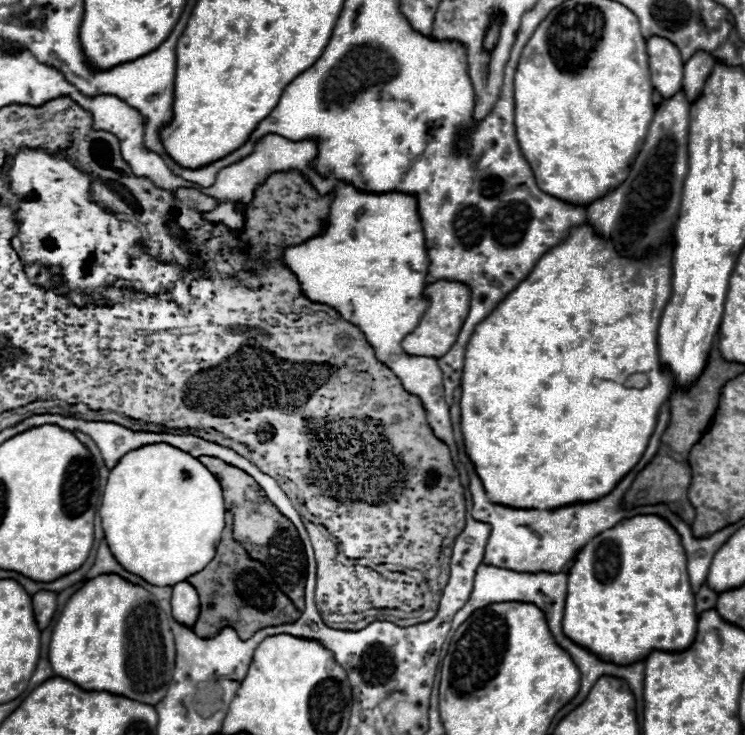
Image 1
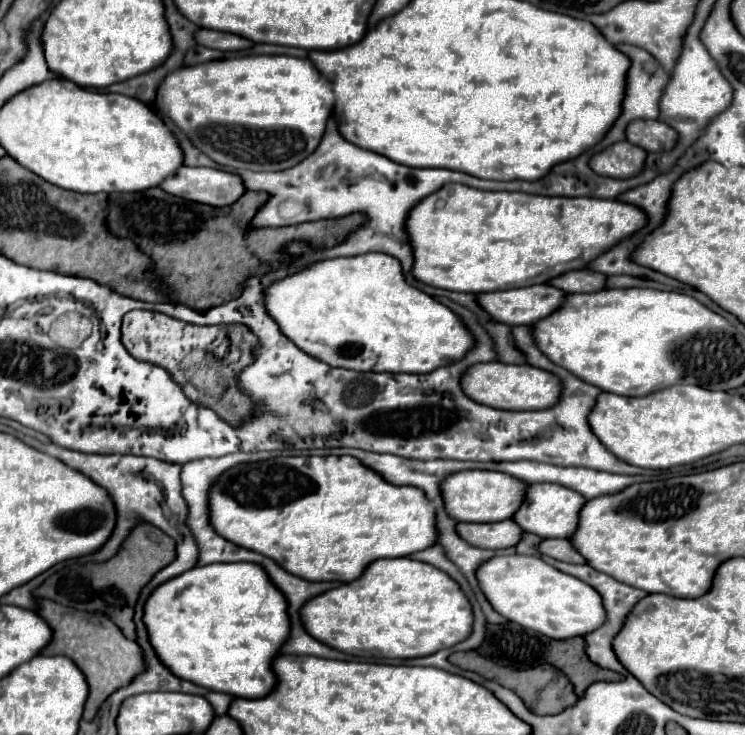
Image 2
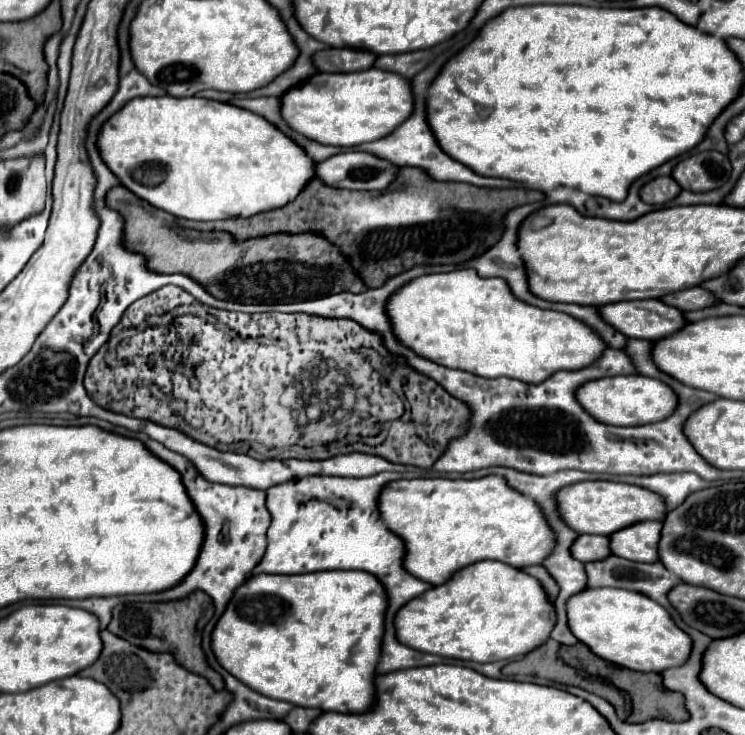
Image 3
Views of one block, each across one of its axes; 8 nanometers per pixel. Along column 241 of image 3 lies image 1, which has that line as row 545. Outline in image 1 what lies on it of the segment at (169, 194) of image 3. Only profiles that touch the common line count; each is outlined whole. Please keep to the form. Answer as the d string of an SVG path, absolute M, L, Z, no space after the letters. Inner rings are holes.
M148 444L120 458L116 468L110 470L100 506L102 528L110 552L124 570L144 578L152 586L174 586L206 568L216 554L224 530L224 512L222 486L216 476L212 476L212 472L194 456L188 456L170 444Z

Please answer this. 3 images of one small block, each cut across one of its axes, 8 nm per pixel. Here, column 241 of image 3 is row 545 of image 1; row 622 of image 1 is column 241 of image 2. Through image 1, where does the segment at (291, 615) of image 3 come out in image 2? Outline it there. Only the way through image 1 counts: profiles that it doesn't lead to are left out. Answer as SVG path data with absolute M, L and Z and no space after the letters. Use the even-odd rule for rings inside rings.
M236 562L236 564L208 564L208 566L194 566L190 568L190 572L184 572L180 576L176 576L174 580L168 580L164 584L160 584L146 600L144 604L144 624L148 630L148 640L150 644L154 644L154 650L158 652L158 656L162 656L162 660L166 660L166 664L170 664L170 672L182 680L188 680L192 684L204 686L208 690L218 690L218 692L226 692L230 696L238 696L238 698L262 698L270 692L270 688L274 688L276 680L274 680L274 672L272 672L272 658L278 656L280 646L284 644L286 636L290 634L290 622L286 616L286 598L282 596L282 592L278 592L278 588L274 588L274 584L270 584L270 580L266 578L266 572L258 566L258 564L250 564L250 562ZM190 622L192 622L192 664L190 664Z

